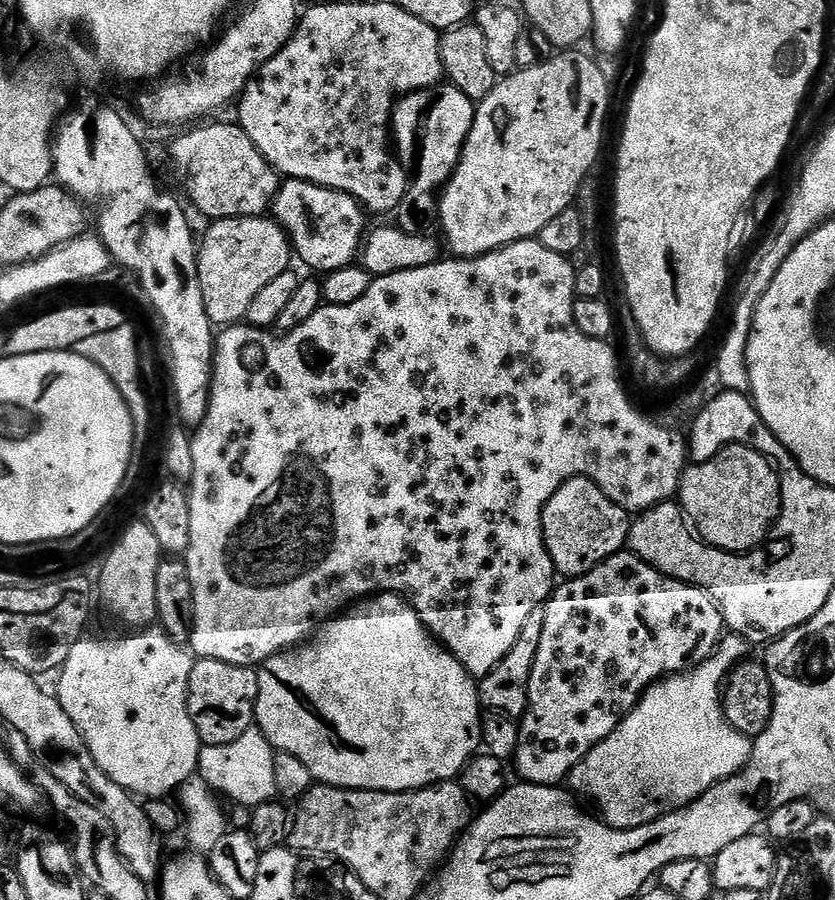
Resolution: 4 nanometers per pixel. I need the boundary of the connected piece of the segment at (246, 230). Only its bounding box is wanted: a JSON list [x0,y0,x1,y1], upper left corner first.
[198,215,294,326]

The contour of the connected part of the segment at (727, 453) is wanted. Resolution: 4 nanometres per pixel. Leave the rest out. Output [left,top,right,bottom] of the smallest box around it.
[678,442,784,546]

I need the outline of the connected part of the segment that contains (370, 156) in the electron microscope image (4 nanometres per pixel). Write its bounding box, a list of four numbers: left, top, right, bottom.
[238,2,445,213]

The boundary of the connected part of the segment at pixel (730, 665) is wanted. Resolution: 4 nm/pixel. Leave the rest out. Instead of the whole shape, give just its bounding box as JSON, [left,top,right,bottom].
[570,634,753,828]

